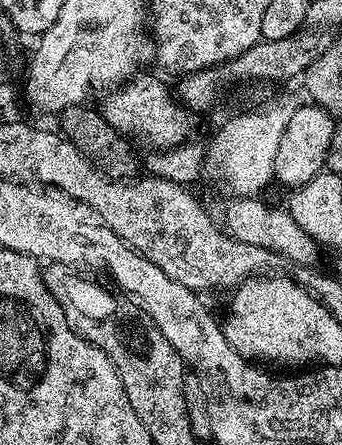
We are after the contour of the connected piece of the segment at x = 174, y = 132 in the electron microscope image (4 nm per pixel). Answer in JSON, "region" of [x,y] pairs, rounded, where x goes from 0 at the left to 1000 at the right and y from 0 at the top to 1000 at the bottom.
{"region":[[[398,166],[357,193],[298,216],[295,247],[307,272],[319,272],[319,281],[330,281],[330,290],[342,290],[357,303],[433,321],[442,335],[488,339],[550,319],[567,306],[558,301],[570,294],[573,252],[538,240],[506,211],[503,198],[497,204],[471,180],[418,166]]]}

